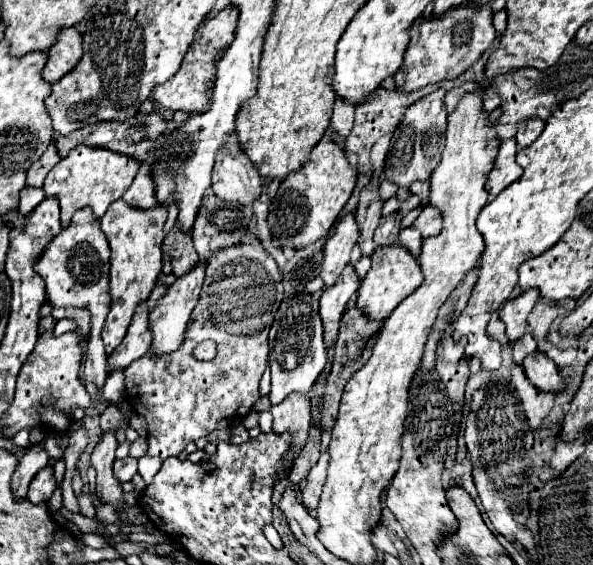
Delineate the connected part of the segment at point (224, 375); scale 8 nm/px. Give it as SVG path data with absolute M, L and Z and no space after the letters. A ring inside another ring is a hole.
M251 233L243 235L241 243L233 247L225 247L217 251L213 259L209 259L203 291L201 291L197 307L193 309L189 317L185 341L181 343L181 347L173 353L159 355L159 357L155 357L149 351L145 357L125 367L127 403L137 415L145 417L147 421L149 455L159 457L159 459L179 455L187 443L207 437L215 429L231 427L240 417L239 409L242 409L243 421L245 415L261 397L259 381L269 359L267 333L269 333L269 327L273 323L275 311L281 305L281 301L283 301L283 285L281 285L279 267L255 235ZM205 339L213 339L217 343L217 357L213 361L197 361L193 357L193 349Z

